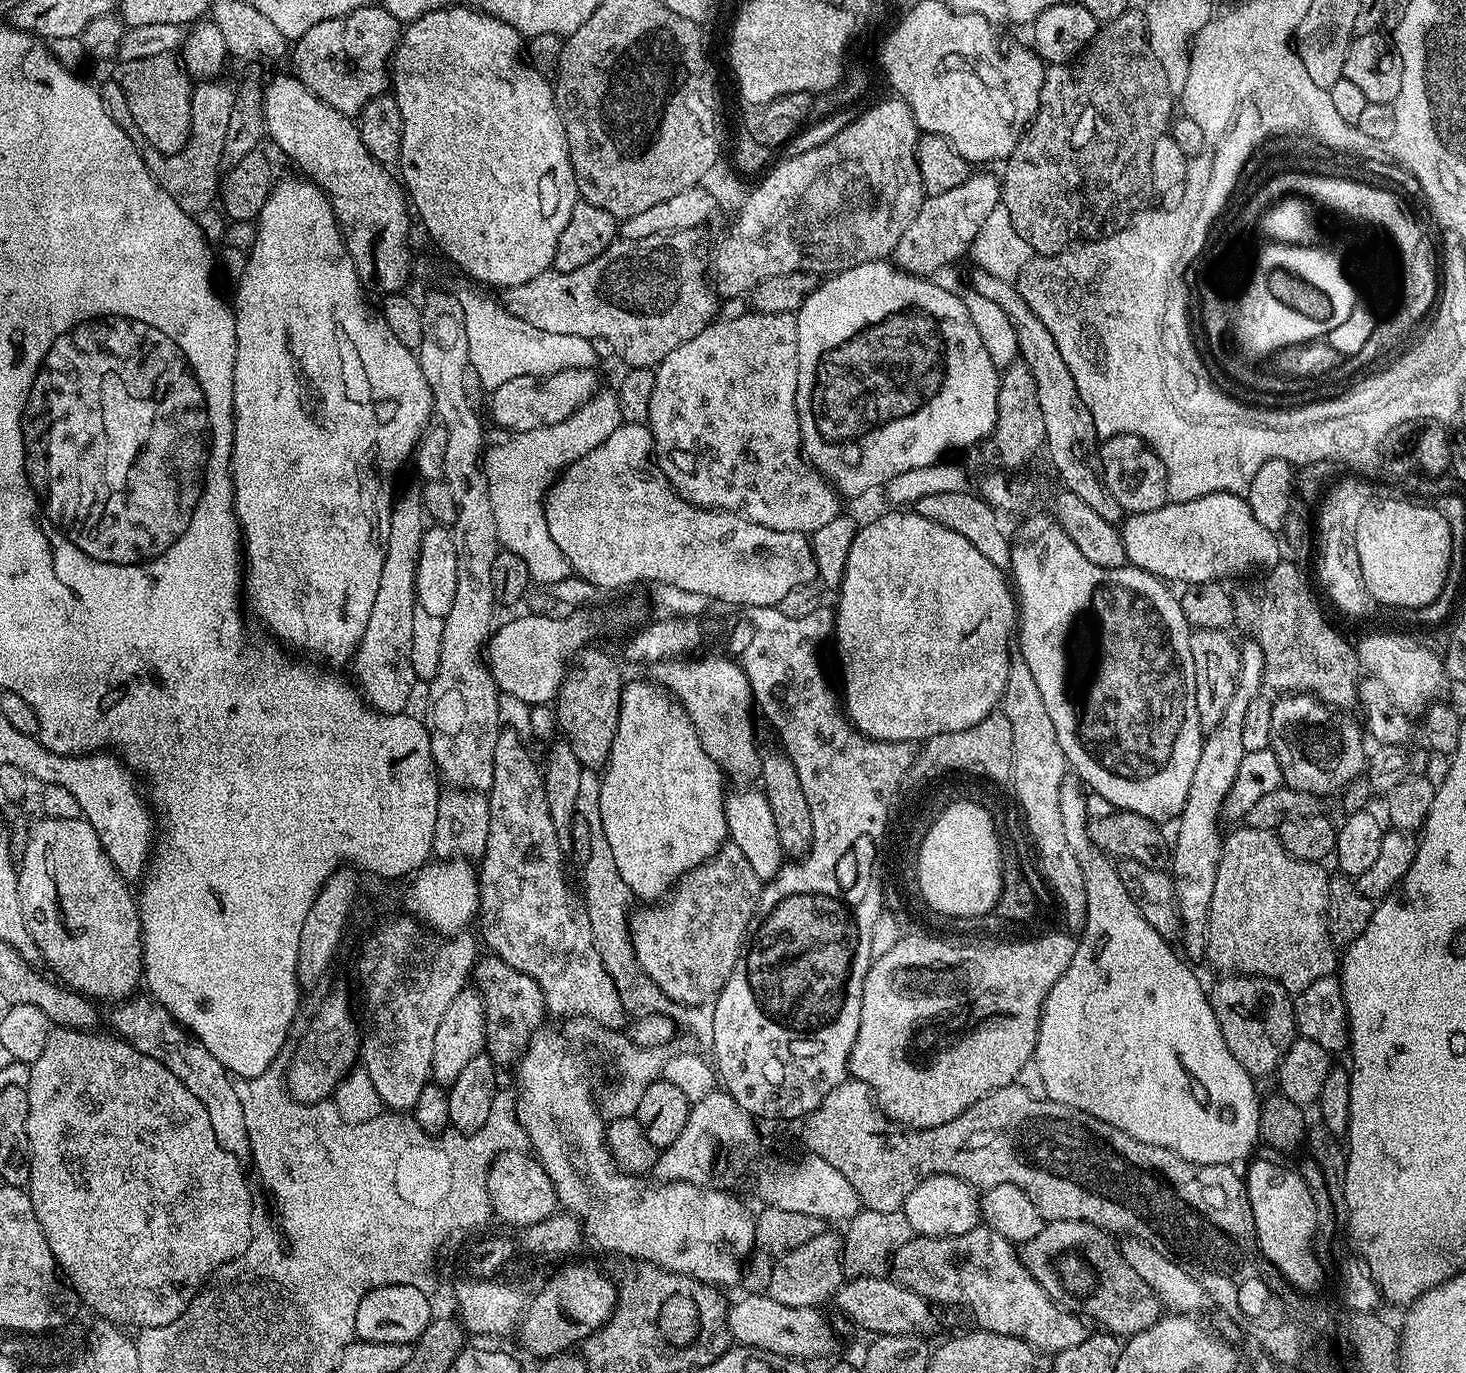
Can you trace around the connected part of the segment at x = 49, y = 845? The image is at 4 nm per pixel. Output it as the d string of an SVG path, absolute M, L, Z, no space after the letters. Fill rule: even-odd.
M41 819L37 828L31 829L26 850L18 860L18 898L22 898L22 918L26 918L26 930L34 938L38 946L43 963L48 963L56 973L55 979L61 985L67 986L71 991L78 992L82 996L91 998L93 1001L112 1000L119 1002L129 999L137 991L136 987L142 984L142 969L144 966L144 938L140 931L140 910L137 897L131 892L129 881L121 876L118 869L112 865L98 834L94 834L94 826L86 819L79 820L50 820Z

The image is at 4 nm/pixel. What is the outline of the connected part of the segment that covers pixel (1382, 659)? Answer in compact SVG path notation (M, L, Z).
M1376 632L1373 636L1364 636L1360 641L1355 641L1354 647L1361 669L1386 686L1390 698L1394 698L1394 706L1398 706L1402 714L1409 718L1423 717L1441 699L1440 691L1446 685L1444 661L1430 649L1415 644L1410 637L1399 636L1396 632Z

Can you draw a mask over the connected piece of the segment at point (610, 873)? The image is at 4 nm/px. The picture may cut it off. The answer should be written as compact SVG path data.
M592 768L583 769L578 800L579 815L586 818L590 826L590 859L581 865L582 892L584 900L582 906L587 912L590 932L594 948L610 974L622 1007L633 1016L641 1018L652 1014L673 1015L678 1006L659 986L649 978L640 968L637 956L634 954L631 933L628 931L627 918L630 914L632 895L622 876L618 874L618 866L614 863L614 854L611 853L610 842L607 841L605 831L602 830L601 818L601 775Z

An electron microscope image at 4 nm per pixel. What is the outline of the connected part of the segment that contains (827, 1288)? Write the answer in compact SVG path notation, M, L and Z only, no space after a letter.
M826 1230L818 1234L818 1238L806 1242L806 1246L798 1246L798 1250L775 1257L773 1264L776 1265L768 1276L766 1295L774 1302L782 1302L782 1306L816 1308L827 1300L829 1303L846 1280L843 1255L844 1241L839 1231Z

